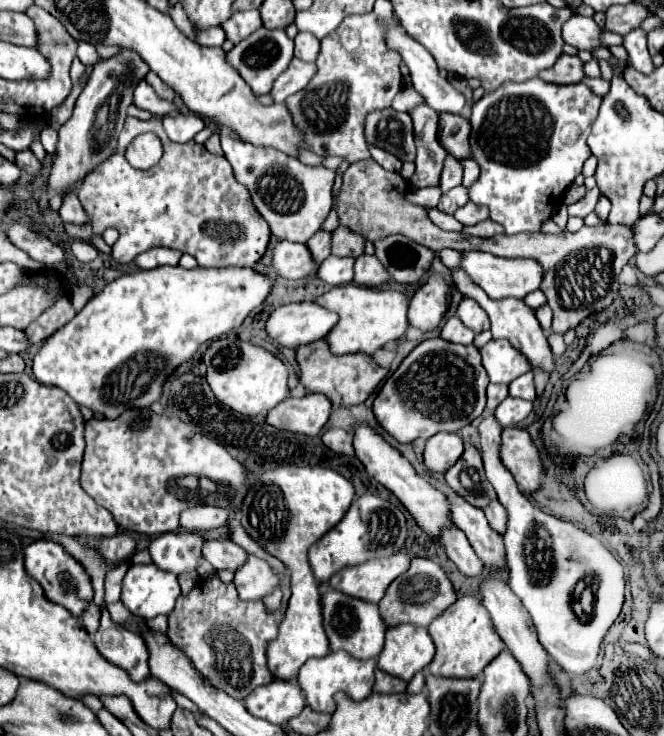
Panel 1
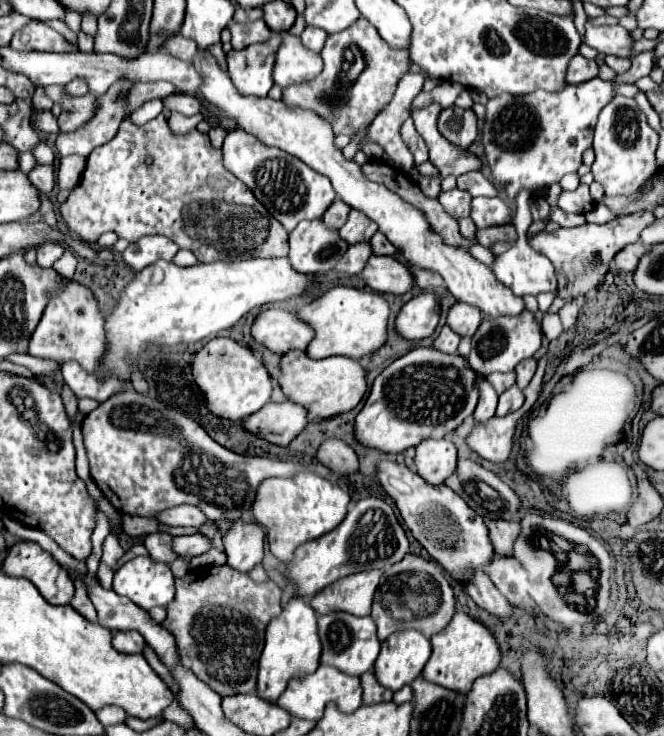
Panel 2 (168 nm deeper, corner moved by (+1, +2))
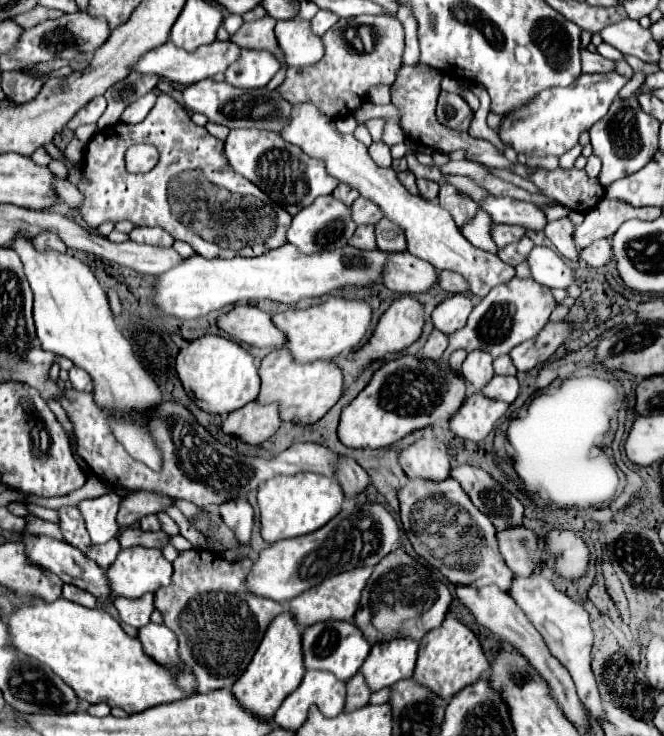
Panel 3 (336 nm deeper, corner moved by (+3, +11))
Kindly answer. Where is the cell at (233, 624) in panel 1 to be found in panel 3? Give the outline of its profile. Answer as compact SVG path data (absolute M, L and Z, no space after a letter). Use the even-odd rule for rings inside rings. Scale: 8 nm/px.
M187 550L181 552L179 558L173 562L171 584L155 592L155 608L163 614L165 626L171 628L179 638L179 656L181 660L185 660L185 664L189 664L189 668L193 668L199 682L199 692L231 688L249 666L269 622L283 612L283 606L279 602L249 592L245 584L249 566L253 566L251 558L229 562L211 550Z

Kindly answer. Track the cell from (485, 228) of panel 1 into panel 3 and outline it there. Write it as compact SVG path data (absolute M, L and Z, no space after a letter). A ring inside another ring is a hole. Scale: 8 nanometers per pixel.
M493 224L491 226L491 236L493 236L493 242L497 244L497 248L505 248L507 244L513 244L513 242L519 242L525 234L525 228L521 226L505 226L505 224Z

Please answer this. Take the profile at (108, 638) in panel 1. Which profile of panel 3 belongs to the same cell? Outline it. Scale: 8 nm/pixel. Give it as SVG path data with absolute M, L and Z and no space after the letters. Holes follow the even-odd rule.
M145 594L145 596L135 598L135 600L117 596L115 608L119 612L121 622L125 622L127 626L133 626L133 628L143 628L145 624L149 624L149 616L155 608L153 606L153 594Z

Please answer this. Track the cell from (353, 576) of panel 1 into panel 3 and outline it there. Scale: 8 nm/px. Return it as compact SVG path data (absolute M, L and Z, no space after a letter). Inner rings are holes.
M365 566L365 568L355 568L355 570L349 570L349 572L329 576L321 584L309 588L307 592L303 592L295 600L291 600L289 610L295 614L297 622L303 624L303 626L309 626L309 624L315 624L315 622L321 622L321 620L349 620L351 622L357 608L359 608L361 592L363 592L371 572L373 572L373 568Z

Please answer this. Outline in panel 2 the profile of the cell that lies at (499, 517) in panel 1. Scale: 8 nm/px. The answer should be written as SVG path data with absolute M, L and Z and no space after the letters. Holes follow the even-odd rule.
M487 521L493 547L499 555L513 555L513 543L519 535L519 525L515 521Z

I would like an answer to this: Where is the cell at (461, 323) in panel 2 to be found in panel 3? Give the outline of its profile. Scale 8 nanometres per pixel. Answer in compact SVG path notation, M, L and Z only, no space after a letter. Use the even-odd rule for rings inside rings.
M453 294L433 310L431 320L437 330L441 330L445 334L453 334L465 326L473 306L475 306L475 300L471 296Z

